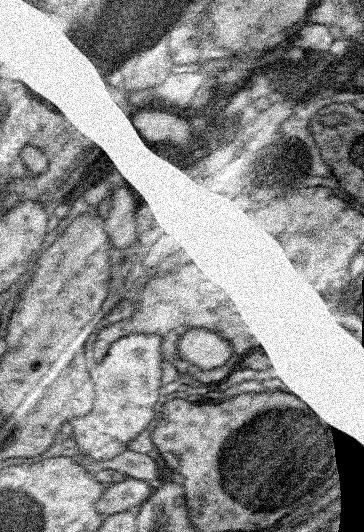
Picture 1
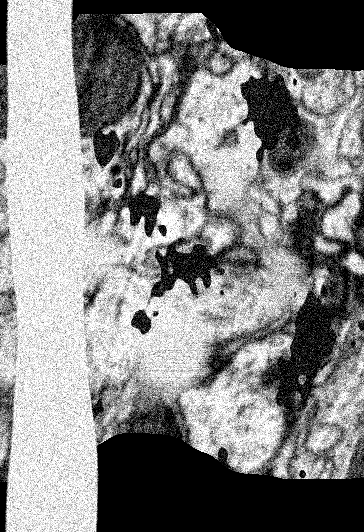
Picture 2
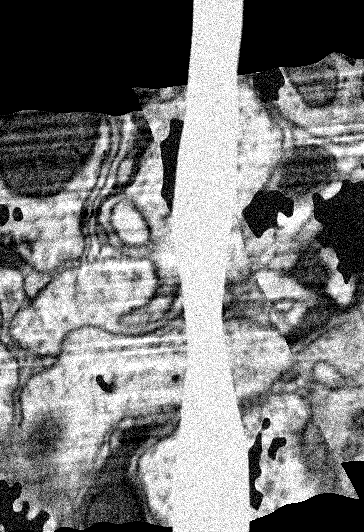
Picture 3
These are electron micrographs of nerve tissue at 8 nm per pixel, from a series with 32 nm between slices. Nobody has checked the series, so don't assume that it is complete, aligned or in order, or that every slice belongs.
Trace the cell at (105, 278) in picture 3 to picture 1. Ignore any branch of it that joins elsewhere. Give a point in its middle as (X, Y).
(125, 387)

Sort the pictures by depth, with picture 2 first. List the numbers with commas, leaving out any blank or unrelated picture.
2, 3, 1

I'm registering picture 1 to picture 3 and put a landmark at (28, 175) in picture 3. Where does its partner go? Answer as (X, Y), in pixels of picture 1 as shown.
(238, 474)

